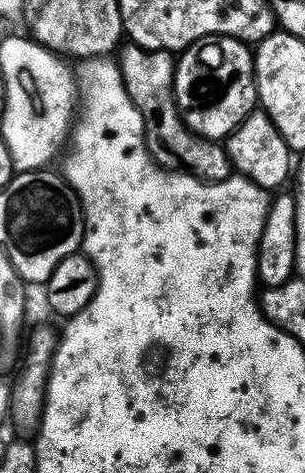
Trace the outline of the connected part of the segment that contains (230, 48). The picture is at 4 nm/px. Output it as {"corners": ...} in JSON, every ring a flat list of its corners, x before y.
{"corners":[[213,35,210,39,200,39,180,56,177,65,177,108,185,119,185,124,204,139,228,140,240,129,259,107,257,98,257,74,253,64,255,55,240,39,229,39,226,35]]}

